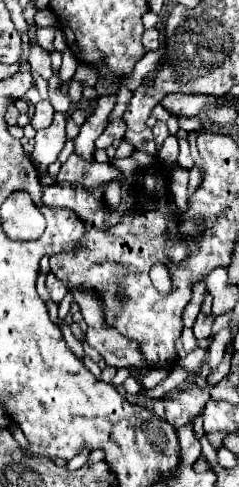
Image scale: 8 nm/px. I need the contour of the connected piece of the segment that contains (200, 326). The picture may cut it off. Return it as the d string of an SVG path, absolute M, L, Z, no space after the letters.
M198 314L198 318L196 318L196 322L194 322L194 326L192 326L192 330L194 330L194 336L198 338L198 340L202 340L202 338L208 338L210 336L210 328L212 328L212 322L214 322L214 314L212 316L206 316L206 314Z

